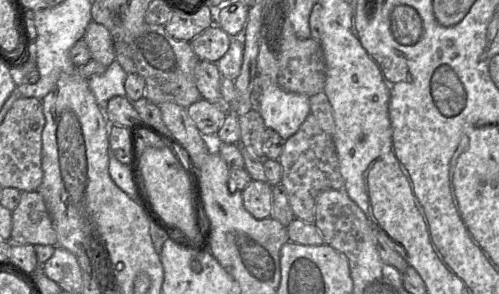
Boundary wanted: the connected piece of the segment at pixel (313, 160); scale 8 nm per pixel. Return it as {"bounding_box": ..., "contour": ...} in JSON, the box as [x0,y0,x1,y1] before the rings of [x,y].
{"bounding_box":[278,112,344,223],"contour":[[[310,112],[298,131],[285,141],[278,161],[282,166],[281,183],[286,189],[295,217],[307,223],[315,223],[318,194],[325,190],[344,189],[344,179],[332,136],[321,128]]]}

